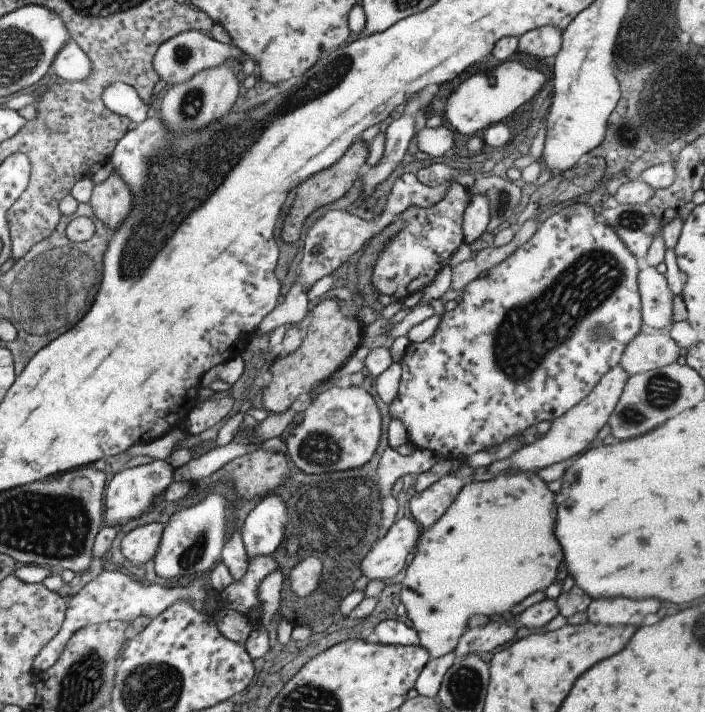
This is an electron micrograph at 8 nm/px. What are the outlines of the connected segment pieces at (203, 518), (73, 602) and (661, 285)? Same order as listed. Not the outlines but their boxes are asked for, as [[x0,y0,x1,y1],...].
[[153,492,226,580],[33,569,206,670],[637,266,675,330]]

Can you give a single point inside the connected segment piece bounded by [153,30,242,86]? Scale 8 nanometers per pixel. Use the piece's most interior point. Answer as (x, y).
(177, 60)

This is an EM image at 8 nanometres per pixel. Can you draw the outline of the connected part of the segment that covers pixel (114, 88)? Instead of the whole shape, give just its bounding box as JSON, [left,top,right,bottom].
[102,81,149,125]

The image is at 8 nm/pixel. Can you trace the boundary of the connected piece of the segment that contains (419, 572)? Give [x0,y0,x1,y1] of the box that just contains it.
[400,472,564,659]

